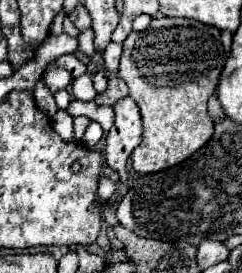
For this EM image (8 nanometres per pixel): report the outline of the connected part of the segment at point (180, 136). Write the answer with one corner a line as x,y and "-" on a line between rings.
155,18
147,30
131,32
123,42
119,76
129,86
143,118
141,144
131,152
137,174
161,172
187,160
213,136
207,100
213,96
225,64
221,32
185,18

